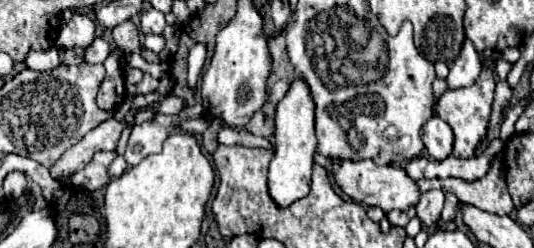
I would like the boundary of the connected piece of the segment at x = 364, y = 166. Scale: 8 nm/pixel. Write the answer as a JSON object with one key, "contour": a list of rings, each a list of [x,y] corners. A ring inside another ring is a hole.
{"contour":[[[320,152],[314,154],[314,162],[326,168],[326,172],[336,180],[340,190],[350,196],[354,202],[366,204],[366,206],[378,206],[384,212],[390,212],[394,208],[408,210],[408,206],[416,206],[420,198],[420,190],[416,188],[416,182],[408,176],[404,176],[402,168],[396,166],[378,166],[372,160],[334,160],[326,158]]]}

